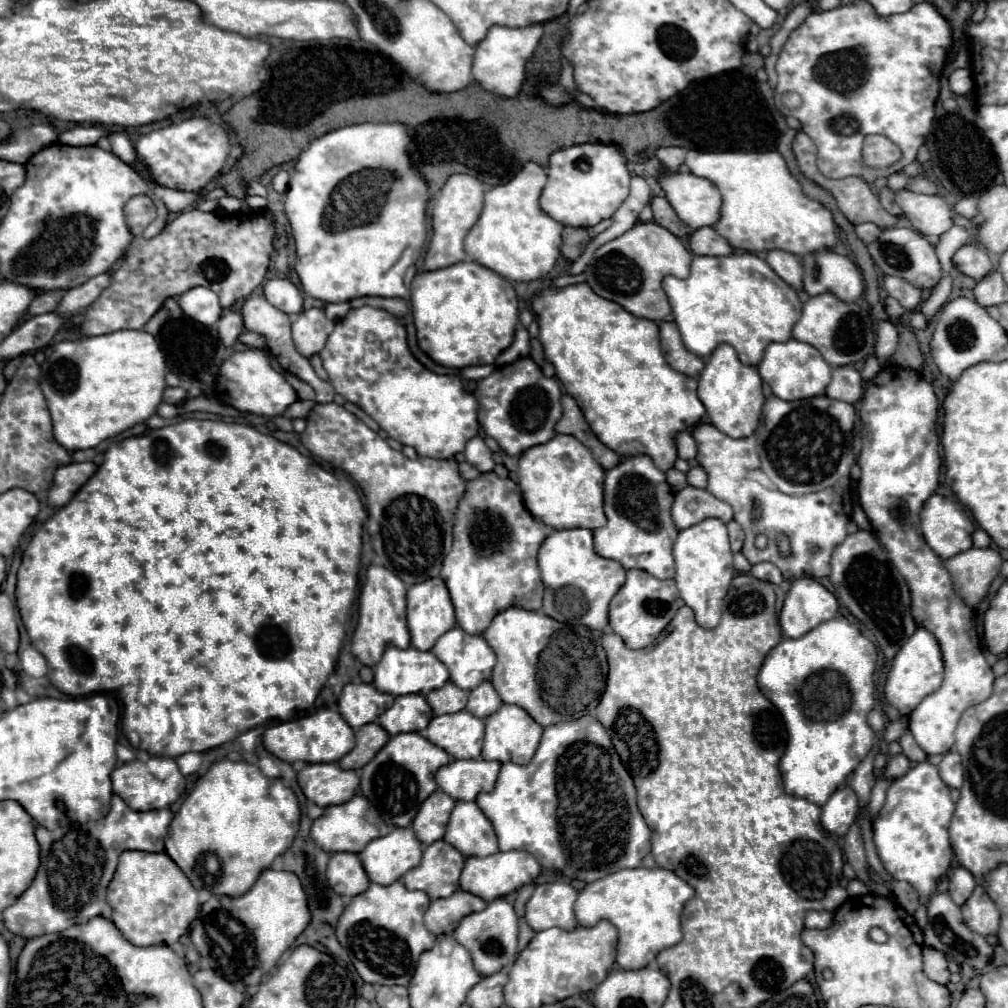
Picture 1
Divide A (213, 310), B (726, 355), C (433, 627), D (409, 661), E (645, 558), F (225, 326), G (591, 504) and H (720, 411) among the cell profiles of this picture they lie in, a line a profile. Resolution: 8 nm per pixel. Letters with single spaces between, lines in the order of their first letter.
A
B H
C
D
E
F
G

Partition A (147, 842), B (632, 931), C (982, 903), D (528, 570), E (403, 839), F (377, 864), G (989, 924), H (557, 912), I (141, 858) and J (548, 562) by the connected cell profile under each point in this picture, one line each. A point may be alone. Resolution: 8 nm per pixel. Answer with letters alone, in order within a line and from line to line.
A
B
C G
D
E F
H
I
J

